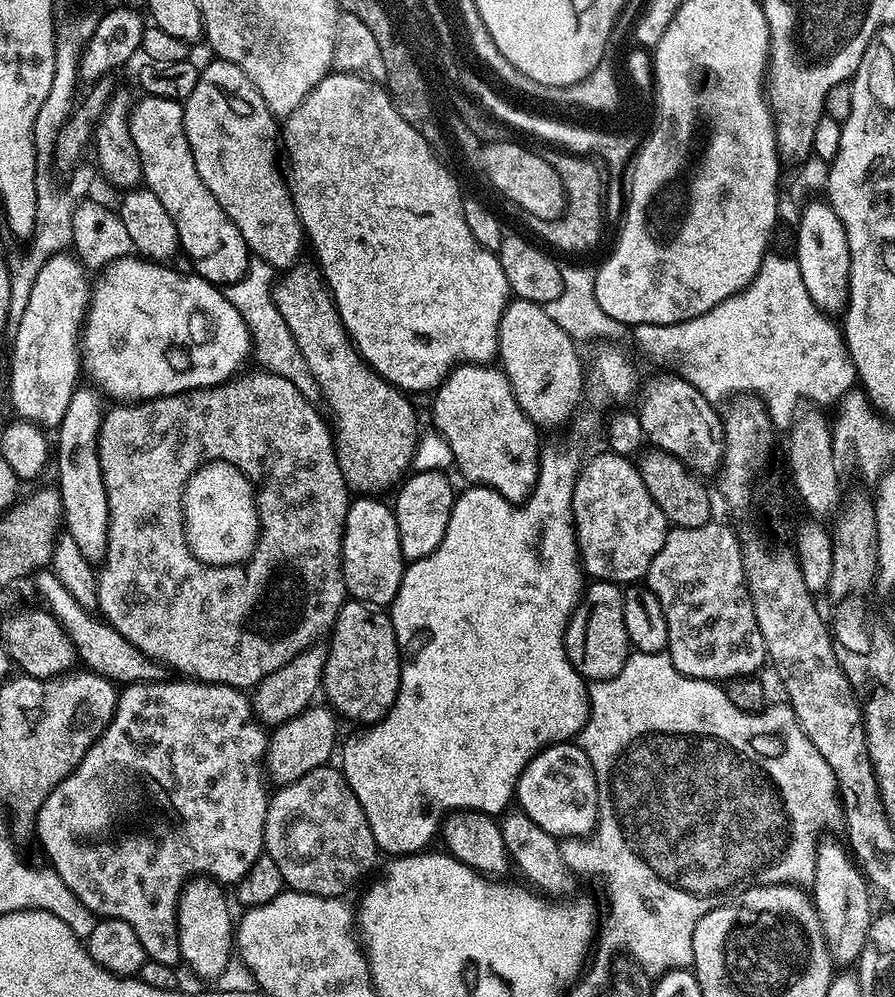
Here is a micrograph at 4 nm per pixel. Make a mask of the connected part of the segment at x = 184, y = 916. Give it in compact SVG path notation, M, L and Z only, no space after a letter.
M189 879L180 891L176 907L176 930L180 934L180 959L196 976L216 980L234 960L234 916L224 892L212 880Z

